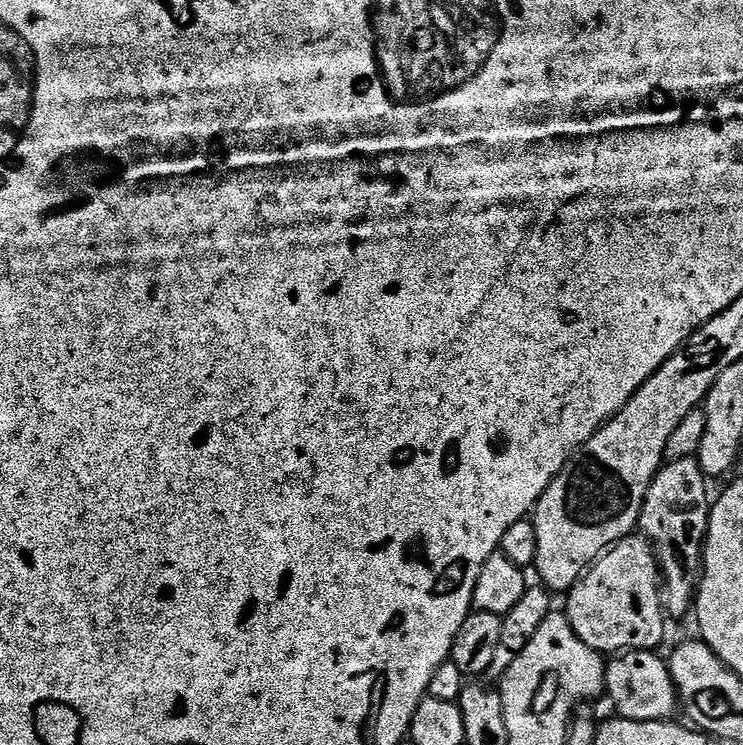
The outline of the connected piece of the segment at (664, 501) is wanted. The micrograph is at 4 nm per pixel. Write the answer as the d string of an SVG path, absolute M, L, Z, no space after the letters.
M699 459L673 460L665 463L652 479L640 511L639 531L647 536L660 564L664 610L669 617L693 611L704 559L704 537L708 535L709 477L704 475Z

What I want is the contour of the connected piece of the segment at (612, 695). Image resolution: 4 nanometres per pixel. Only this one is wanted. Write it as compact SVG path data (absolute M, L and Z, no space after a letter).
M652 650L643 652L625 651L615 658L609 659L604 673L607 699L612 699L612 704L617 708L619 715L626 720L672 720L678 712L678 697L676 687L672 681L672 669L664 660Z

